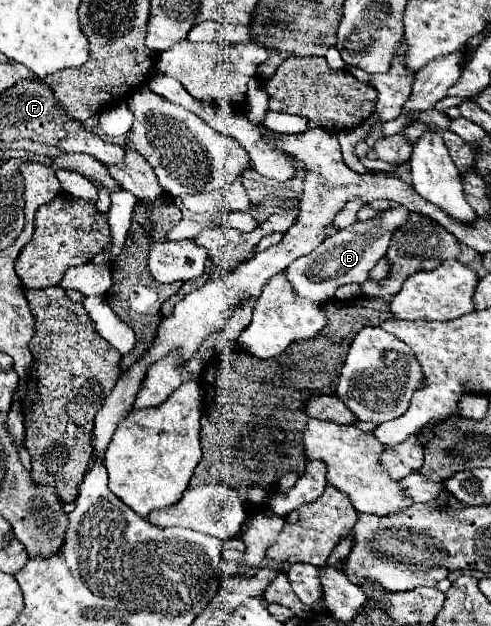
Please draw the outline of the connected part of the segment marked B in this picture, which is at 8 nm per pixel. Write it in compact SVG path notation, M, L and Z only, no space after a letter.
M395 206L387 208L377 214L377 218L365 220L365 222L355 222L343 230L339 230L335 236L323 240L317 250L313 250L307 256L297 258L287 270L285 276L289 278L293 290L297 290L299 298L307 298L311 302L327 302L335 296L335 290L343 284L363 284L367 280L367 272L377 264L381 256L385 256L389 240L393 236L393 230L405 222L409 216L409 210L405 206Z

